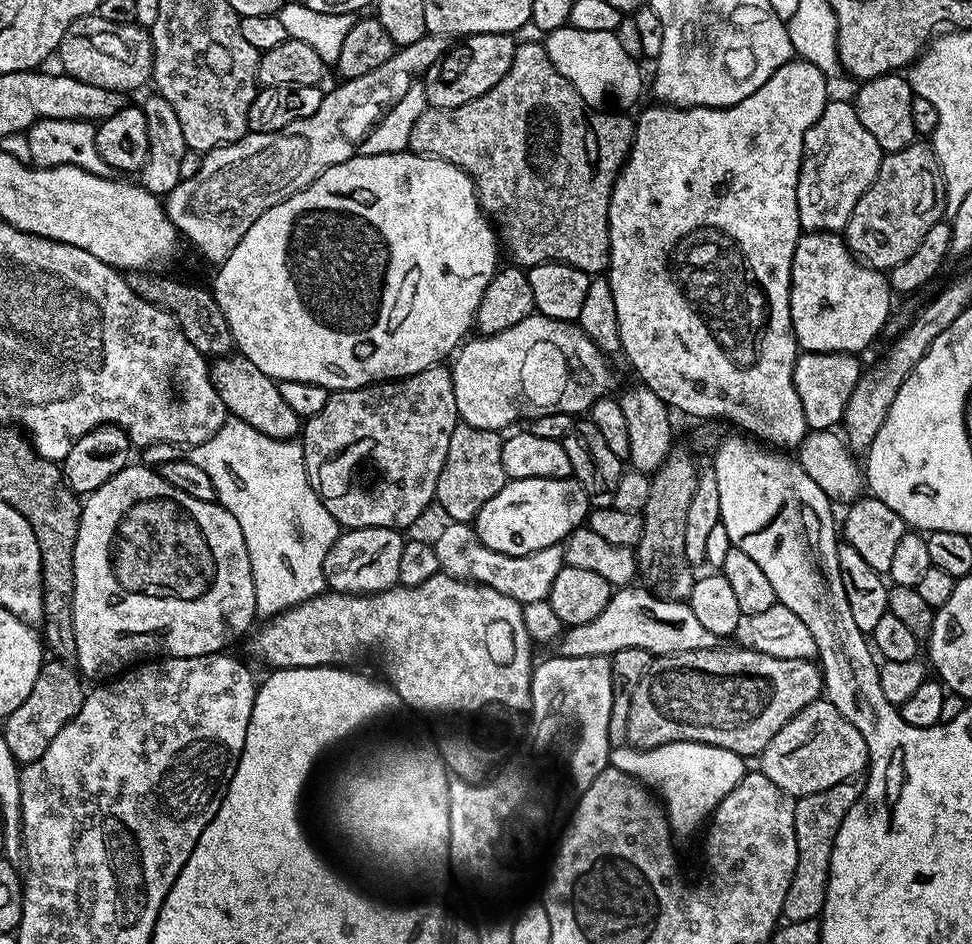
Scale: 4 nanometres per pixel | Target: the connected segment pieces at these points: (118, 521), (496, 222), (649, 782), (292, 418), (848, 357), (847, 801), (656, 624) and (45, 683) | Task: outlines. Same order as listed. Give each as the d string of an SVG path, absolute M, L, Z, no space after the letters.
M140 462L129 463L127 468L114 474L110 482L98 486L98 490L87 493L81 510L78 538L74 545L73 624L74 641L77 642L75 663L89 681L92 679L92 682L104 682L109 678L115 678L121 672L149 658L210 656L223 653L227 649L224 647L234 643L244 631L247 633L253 627L252 620L256 619L256 595L250 554L246 550L246 538L242 538L242 526L238 526L238 518L234 518L230 510L226 510L219 502L190 498L190 494L170 486L170 482L163 480L155 467L145 466Z
M517 43L514 62L510 64L510 70L506 70L506 78L494 86L494 90L486 90L482 98L474 98L474 102L466 102L462 106L453 108L425 108L424 113L414 122L414 130L410 130L408 148L417 152L419 156L433 156L439 160L450 162L458 166L467 176L472 179L476 187L476 196L480 199L480 207L484 209L485 216L492 221L497 233L499 243L512 255L511 263L523 266L525 269L532 268L536 264L545 264L548 260L557 260L563 264L574 266L578 270L589 274L600 274L608 267L608 207L610 206L610 194L616 181L616 175L624 167L624 161L628 158L628 151L632 148L632 139L636 133L633 117L623 116L620 110L601 110L593 108L574 90L572 83L550 62L548 52L543 43L524 44Z
M670 742L654 748L613 748L608 753L608 762L611 767L639 780L659 797L669 827L677 837L688 836L700 827L701 831L713 810L734 786L738 786L746 771L745 757L734 754L734 750L698 742Z
M239 354L217 356L211 361L210 375L214 390L218 390L218 398L222 398L225 413L229 417L254 426L254 430L262 430L275 440L291 440L302 432L302 417L294 414L290 406L282 398L278 383L270 379L250 358Z
M801 351L794 366L794 390L802 402L802 414L812 430L832 430L843 421L846 402L854 394L862 375L859 355L850 352Z
M863 775L846 778L846 782L838 782L838 786L830 786L830 790L818 790L818 794L806 794L796 800L794 832L798 838L798 866L794 866L794 878L790 882L790 890L786 890L783 915L785 921L814 920L823 912L834 838L838 838L842 818L846 818L850 806L858 802L864 782Z
M620 586L615 589L610 602L598 614L598 618L590 618L585 624L573 624L558 640L559 655L562 656L611 656L623 648L637 648L652 653L653 657L669 656L675 652L686 650L702 650L715 648L718 638L698 622L694 610L683 600L663 600L661 596L643 586Z
M45 659L40 667L37 680L34 681L34 690L30 690L30 695L14 714L10 714L3 721L4 728L2 734L6 738L6 746L10 746L10 754L14 754L16 763L23 766L42 758L46 754L46 746L78 714L86 695L85 681L81 673L71 664L55 659Z

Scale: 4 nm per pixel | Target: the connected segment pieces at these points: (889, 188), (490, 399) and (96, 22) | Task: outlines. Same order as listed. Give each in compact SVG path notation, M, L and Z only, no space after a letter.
M914 142L885 155L874 182L858 198L842 235L852 255L868 267L891 270L918 250L918 242L926 238L930 226L941 223L944 215L944 180L935 150L931 143Z
M533 314L518 322L518 326L510 326L493 336L477 335L475 339L469 339L450 364L458 414L460 420L470 426L500 432L511 429L515 420L531 422L537 416L553 416L559 412L584 414L594 401L609 395L612 372L604 357L607 355L575 323Z
M98 14L78 18L68 28L58 49L60 64L67 75L75 80L90 82L90 86L102 86L131 94L135 88L152 80L152 37L149 29L139 24L119 24L106 22Z

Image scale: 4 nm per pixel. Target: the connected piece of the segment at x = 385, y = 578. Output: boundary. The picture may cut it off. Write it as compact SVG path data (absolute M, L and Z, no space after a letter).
M349 528L336 537L334 546L326 554L324 563L324 582L334 592L354 592L367 594L385 592L399 581L398 562L402 558L405 537L394 528Z

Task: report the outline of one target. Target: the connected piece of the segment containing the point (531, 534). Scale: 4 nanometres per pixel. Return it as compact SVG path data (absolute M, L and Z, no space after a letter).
M522 478L504 483L502 490L478 510L474 527L492 550L521 556L567 541L568 535L587 521L589 511L588 492L574 478Z

